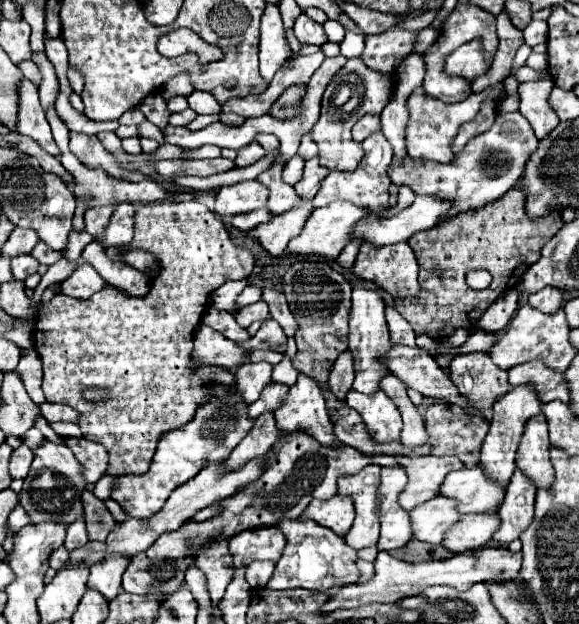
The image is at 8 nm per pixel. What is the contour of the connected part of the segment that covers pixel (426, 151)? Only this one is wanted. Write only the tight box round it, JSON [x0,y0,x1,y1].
[406,85,506,163]

